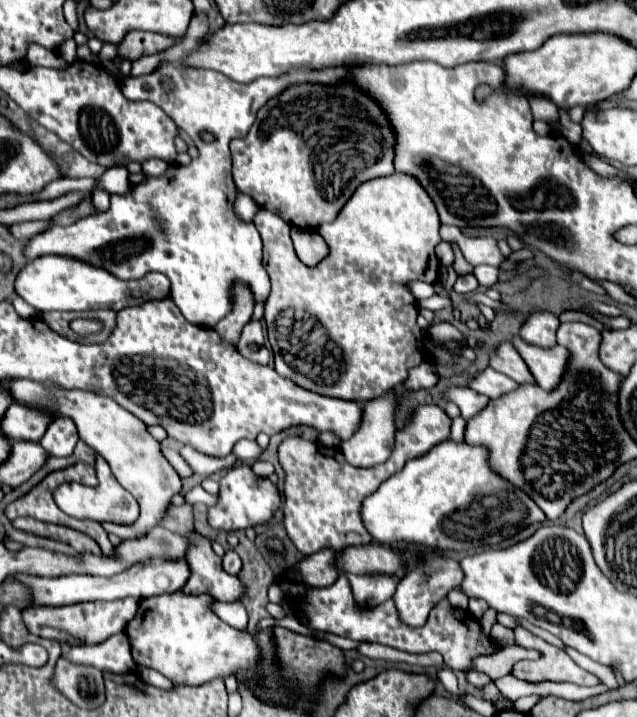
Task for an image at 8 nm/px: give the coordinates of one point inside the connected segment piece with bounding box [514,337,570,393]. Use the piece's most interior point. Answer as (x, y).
(548, 366)

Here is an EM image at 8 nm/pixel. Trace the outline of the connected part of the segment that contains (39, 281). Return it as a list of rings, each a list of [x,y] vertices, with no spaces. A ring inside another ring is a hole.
[[[40,257],[28,263],[16,277],[16,295],[22,297],[36,311],[88,311],[88,309],[124,309],[128,305],[144,303],[146,299],[166,299],[170,295],[170,281],[162,273],[148,273],[138,281],[122,281],[112,273],[88,267],[78,259]]]

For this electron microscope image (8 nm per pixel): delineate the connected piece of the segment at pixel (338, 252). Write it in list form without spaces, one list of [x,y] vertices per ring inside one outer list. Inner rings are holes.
[[[394,173],[390,177],[362,183],[344,205],[344,211],[340,211],[332,223],[324,223],[324,227],[320,227],[320,235],[326,239],[330,255],[316,267],[308,267],[298,259],[290,239],[290,225],[278,215],[260,209],[254,217],[254,225],[258,225],[264,241],[262,263],[272,281],[264,319],[278,375],[294,381],[302,389],[326,397],[366,403],[400,385],[406,379],[408,369],[422,363],[424,349],[416,325],[418,311],[406,283],[414,279],[434,283],[438,279],[440,263],[434,255],[434,247],[440,243],[440,217],[434,201],[414,175]],[[314,319],[328,335],[314,335]]]

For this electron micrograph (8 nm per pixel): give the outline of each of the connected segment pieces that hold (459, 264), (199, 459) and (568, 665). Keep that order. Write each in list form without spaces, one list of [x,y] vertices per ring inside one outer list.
[[[450,243],[450,245],[452,245],[452,249],[454,249],[455,259],[453,266],[456,267],[457,275],[473,273],[473,267],[468,267],[468,265],[464,265],[464,261],[462,261],[462,253],[460,253],[460,249],[458,249],[458,245],[456,245],[456,243]]]
[[[184,445],[180,449],[180,455],[184,457],[184,461],[194,469],[196,475],[202,475],[202,477],[208,477],[220,469],[228,469],[236,463],[236,457],[234,455],[228,455],[228,457],[222,457],[222,459],[212,459],[212,457],[206,457],[206,455],[200,455],[198,451],[192,451],[192,447]]]
[[[524,627],[516,631],[516,643],[524,649],[538,649],[542,659],[538,661],[520,661],[514,665],[514,675],[524,681],[568,681],[576,685],[600,685],[600,679],[582,667],[578,667],[564,649],[554,647],[552,643],[536,637]]]

